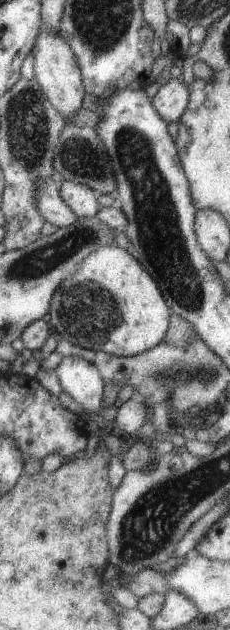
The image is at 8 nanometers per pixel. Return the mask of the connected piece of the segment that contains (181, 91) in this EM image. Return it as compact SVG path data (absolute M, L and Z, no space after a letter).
M171 78L167 84L160 87L156 95L151 98L156 112L167 123L177 123L189 103L189 90L182 78Z

